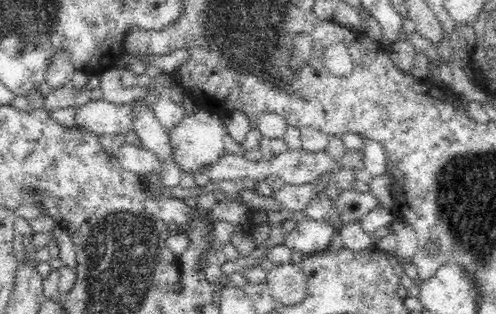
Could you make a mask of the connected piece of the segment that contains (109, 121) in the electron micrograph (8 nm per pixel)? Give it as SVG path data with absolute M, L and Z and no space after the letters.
M104 99L90 100L77 108L74 128L88 130L96 136L118 133L127 134L134 130L132 120L132 102L130 104L114 104Z

